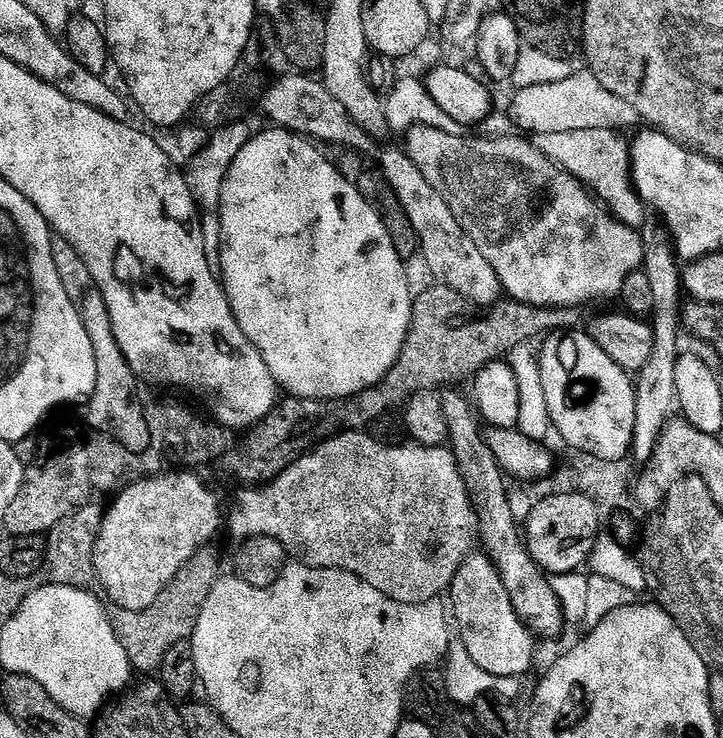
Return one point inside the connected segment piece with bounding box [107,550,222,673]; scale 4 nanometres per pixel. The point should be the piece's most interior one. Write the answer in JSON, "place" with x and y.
{"place":[170,619]}

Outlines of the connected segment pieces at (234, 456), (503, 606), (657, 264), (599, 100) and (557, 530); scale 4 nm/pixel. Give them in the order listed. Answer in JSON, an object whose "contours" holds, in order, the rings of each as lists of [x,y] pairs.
{"contours":[[[[437,283],[436,288],[428,288],[425,292],[417,291],[412,301],[412,317],[406,334],[406,342],[402,346],[402,354],[398,354],[396,364],[384,378],[374,386],[341,400],[315,400],[314,398],[298,398],[288,396],[281,399],[266,418],[262,418],[253,428],[247,429],[246,434],[236,445],[229,447],[222,457],[224,468],[239,483],[244,486],[255,486],[273,480],[289,468],[300,456],[326,442],[330,437],[343,432],[362,432],[371,429],[377,422],[383,421],[387,412],[403,409],[410,398],[419,392],[444,390],[456,386],[459,380],[471,381],[477,372],[481,372],[487,364],[503,361],[509,354],[528,346],[531,340],[539,341],[549,334],[561,330],[572,330],[579,322],[580,316],[575,307],[569,308],[539,308],[533,304],[519,304],[511,298],[485,306],[475,304],[462,294],[450,290],[445,284]]],[[[473,550],[465,557],[452,579],[451,596],[450,612],[455,627],[456,624],[460,627],[458,640],[465,644],[470,658],[488,674],[524,678],[532,668],[537,641],[518,618],[514,602],[510,602],[510,594],[506,594],[506,586],[502,586],[494,562],[490,562],[483,551]]],[[[667,243],[647,245],[644,253],[642,271],[650,278],[650,291],[654,293],[654,317],[651,321],[652,353],[635,377],[636,386],[636,417],[634,418],[634,434],[632,435],[631,455],[637,456],[640,462],[650,459],[656,449],[657,438],[677,407],[675,394],[675,364],[682,348],[676,343],[680,340],[680,316],[682,308],[682,268]]],[[[581,70],[571,73],[561,82],[519,88],[514,92],[512,106],[508,110],[513,125],[519,131],[530,132],[532,136],[562,134],[567,131],[610,129],[623,131],[641,123],[640,115],[628,102],[610,94],[592,72]]],[[[571,490],[538,501],[528,516],[528,528],[526,524],[528,552],[536,567],[548,574],[583,569],[588,563],[596,537],[602,532],[599,510],[596,501]]]]}

